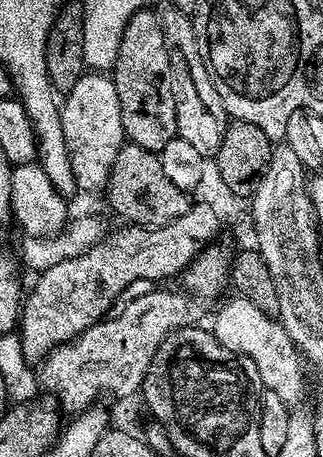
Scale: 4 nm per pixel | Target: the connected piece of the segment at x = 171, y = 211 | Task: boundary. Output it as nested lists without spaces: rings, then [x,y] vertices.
[[[130,141],[124,142],[123,148],[117,153],[117,161],[113,161],[113,169],[105,188],[105,194],[107,194],[108,205],[123,218],[123,221],[148,229],[164,227],[171,220],[181,217],[189,210],[193,202],[192,196],[188,192],[177,189],[177,185],[173,185],[173,181],[169,181],[169,177],[165,177],[156,152],[141,149],[136,143]]]

